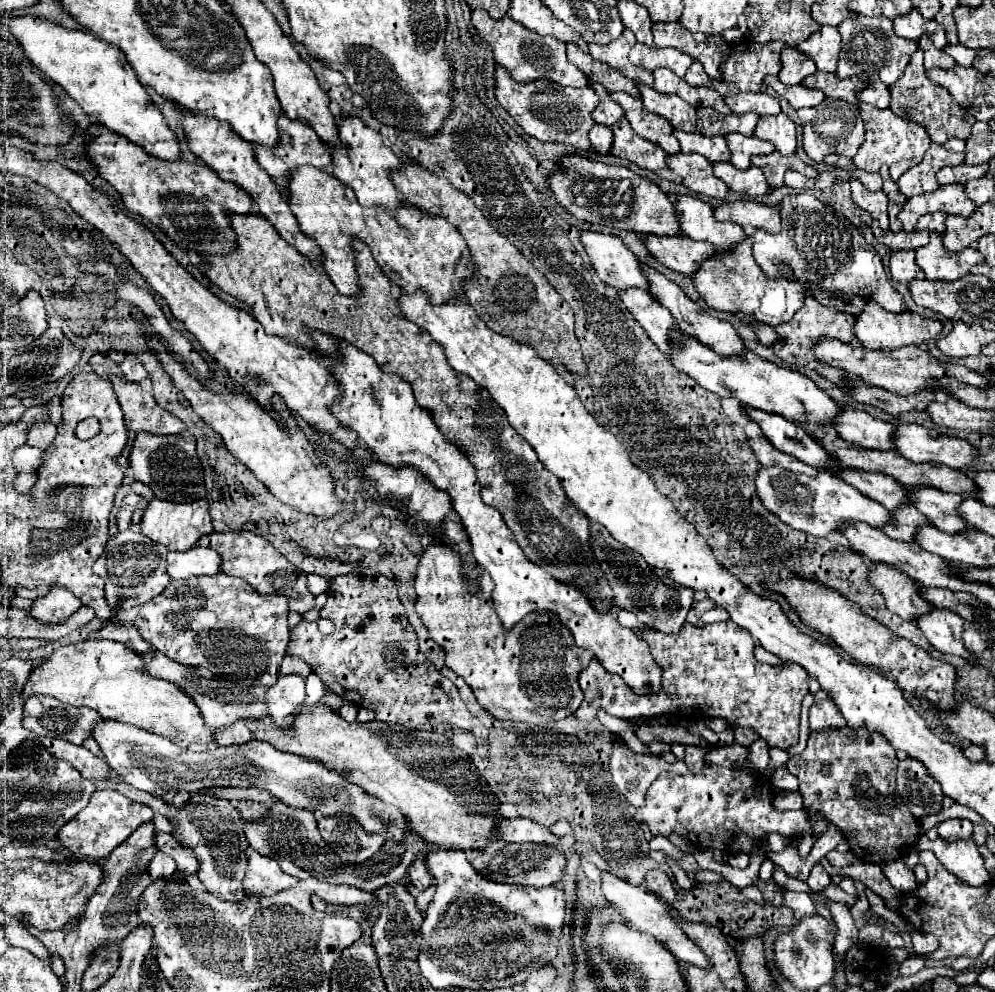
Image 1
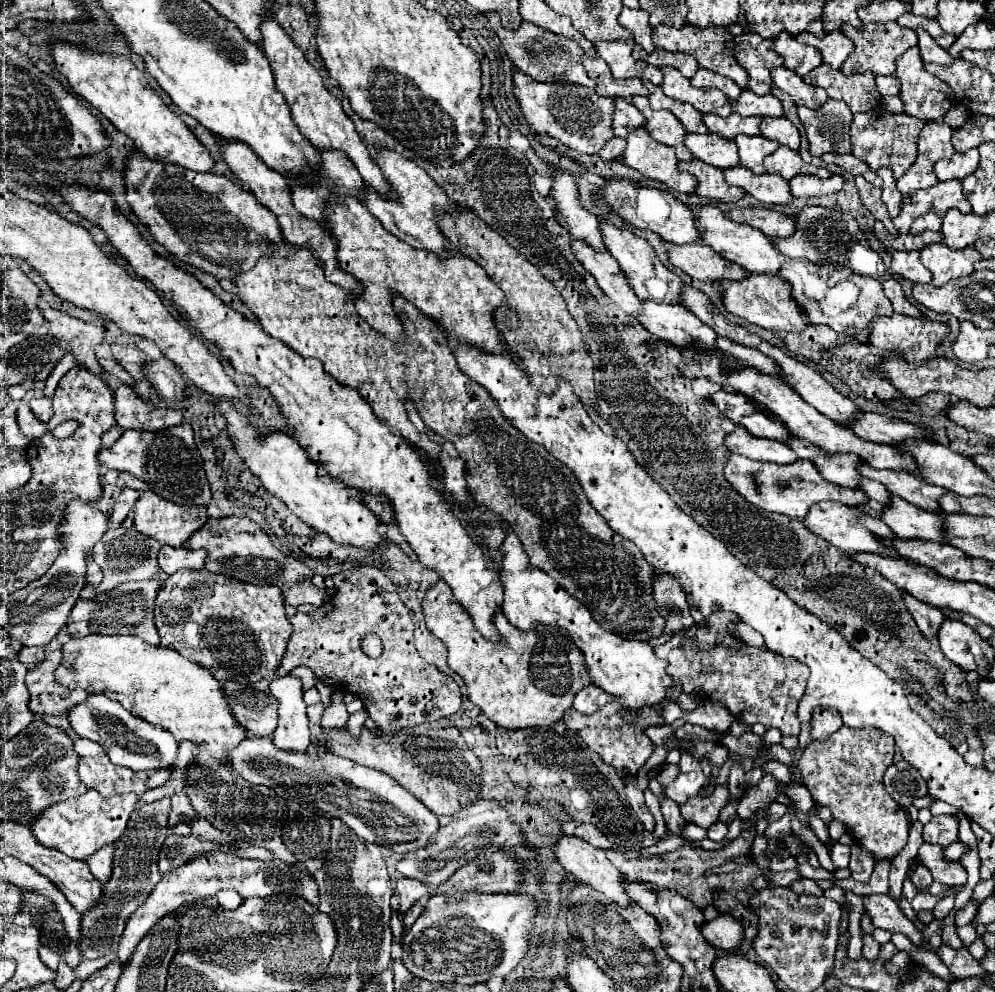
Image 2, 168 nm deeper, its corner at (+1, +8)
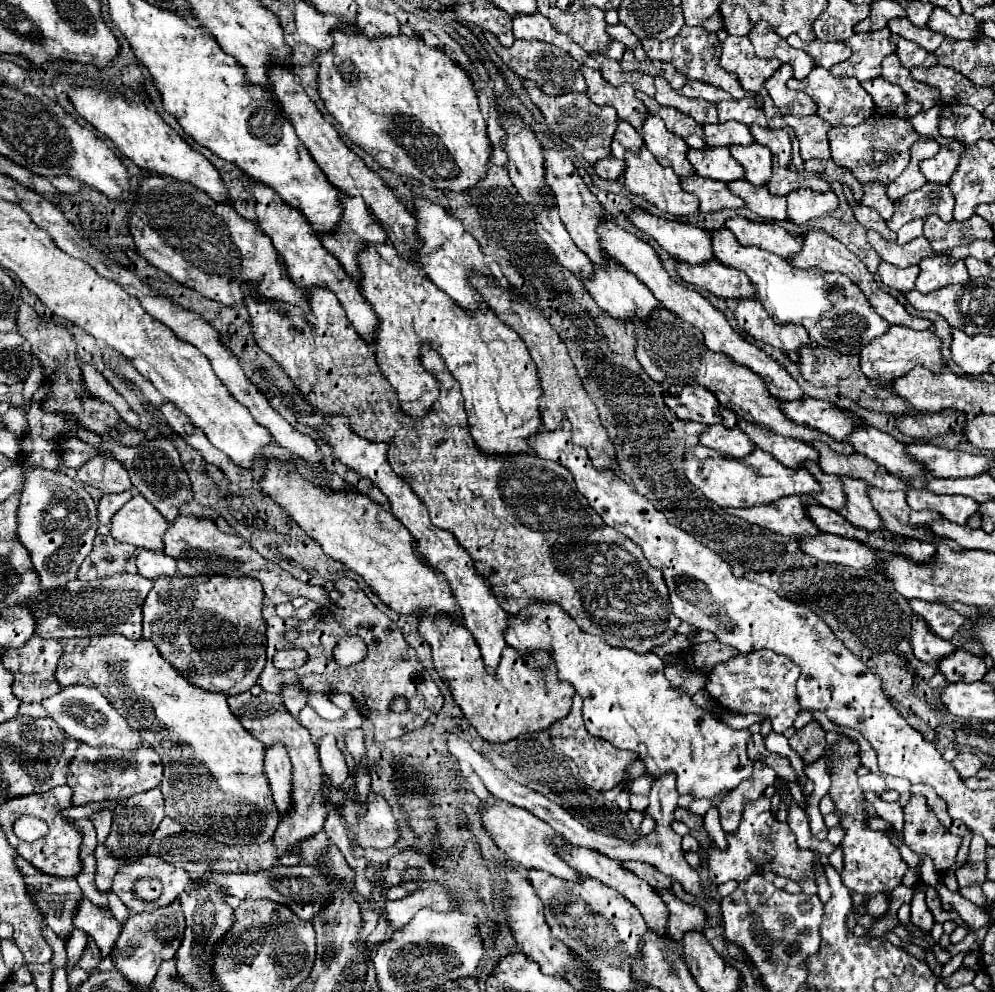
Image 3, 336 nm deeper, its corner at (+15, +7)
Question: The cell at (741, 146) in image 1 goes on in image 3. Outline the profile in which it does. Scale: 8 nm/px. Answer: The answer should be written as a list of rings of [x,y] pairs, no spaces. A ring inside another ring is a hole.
[[[752,143],[752,145],[732,145],[730,147],[732,157],[744,167],[746,179],[752,185],[764,185],[768,183],[770,171],[772,171],[772,153],[768,147]]]

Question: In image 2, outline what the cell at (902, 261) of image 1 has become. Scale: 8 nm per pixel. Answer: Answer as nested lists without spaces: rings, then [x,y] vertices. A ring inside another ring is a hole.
[[[892,252],[892,272],[912,284],[926,284],[932,280],[932,272],[920,260],[920,252]]]

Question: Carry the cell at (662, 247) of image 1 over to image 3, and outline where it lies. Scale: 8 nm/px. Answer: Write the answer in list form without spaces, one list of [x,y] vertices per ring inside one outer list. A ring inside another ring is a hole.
[[[712,259],[698,265],[690,265],[686,261],[676,261],[678,275],[694,287],[708,289],[712,295],[722,299],[738,299],[738,297],[752,297],[754,289],[748,277],[724,263]]]

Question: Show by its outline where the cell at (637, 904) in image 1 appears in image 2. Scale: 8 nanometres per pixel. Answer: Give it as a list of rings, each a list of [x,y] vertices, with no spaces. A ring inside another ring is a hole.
[[[560,836],[554,844],[552,844],[552,852],[554,852],[554,858],[560,862],[560,866],[572,874],[576,880],[596,888],[598,892],[602,892],[608,900],[620,904],[620,906],[628,906],[628,896],[626,896],[626,890],[622,888],[622,876],[620,872],[612,866],[612,862],[606,858],[606,852],[604,850],[598,850],[594,846],[590,846],[586,840],[578,838],[578,836]]]

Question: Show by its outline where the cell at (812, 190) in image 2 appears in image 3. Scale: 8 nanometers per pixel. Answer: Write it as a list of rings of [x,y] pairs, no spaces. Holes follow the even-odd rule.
[[[796,189],[786,197],[788,197],[788,217],[796,225],[802,225],[814,217],[828,215],[838,205],[838,197],[832,189],[826,193],[818,193],[812,189]]]

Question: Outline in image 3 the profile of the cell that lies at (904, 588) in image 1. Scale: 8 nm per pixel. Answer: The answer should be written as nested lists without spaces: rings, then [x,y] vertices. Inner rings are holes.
[[[912,615],[912,633],[910,633],[910,645],[916,657],[928,665],[936,665],[940,657],[952,653],[956,647],[950,641],[940,639],[928,623],[920,615]]]

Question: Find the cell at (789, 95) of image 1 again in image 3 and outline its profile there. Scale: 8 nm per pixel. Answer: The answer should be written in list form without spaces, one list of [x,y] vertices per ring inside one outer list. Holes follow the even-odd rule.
[[[780,65],[780,69],[766,81],[766,89],[774,105],[782,111],[782,115],[804,117],[804,115],[816,113],[816,103],[806,93],[788,89],[786,83],[790,77],[792,77],[792,67]]]

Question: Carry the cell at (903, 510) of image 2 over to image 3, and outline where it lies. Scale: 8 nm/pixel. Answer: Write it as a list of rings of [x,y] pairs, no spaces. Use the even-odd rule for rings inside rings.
[[[842,479],[844,481],[844,489],[848,489],[848,505],[844,509],[840,509],[840,515],[850,521],[852,525],[866,529],[866,531],[878,531],[884,529],[884,521],[882,517],[876,513],[870,495],[868,495],[868,485],[866,481],[858,481],[858,479]]]

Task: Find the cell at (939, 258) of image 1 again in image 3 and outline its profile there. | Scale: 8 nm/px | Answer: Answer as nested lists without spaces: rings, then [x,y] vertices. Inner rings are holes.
[[[932,255],[920,261],[920,275],[916,279],[916,289],[920,293],[930,293],[940,289],[942,285],[950,283],[964,283],[968,281],[968,271],[964,261],[950,263],[950,255]]]

